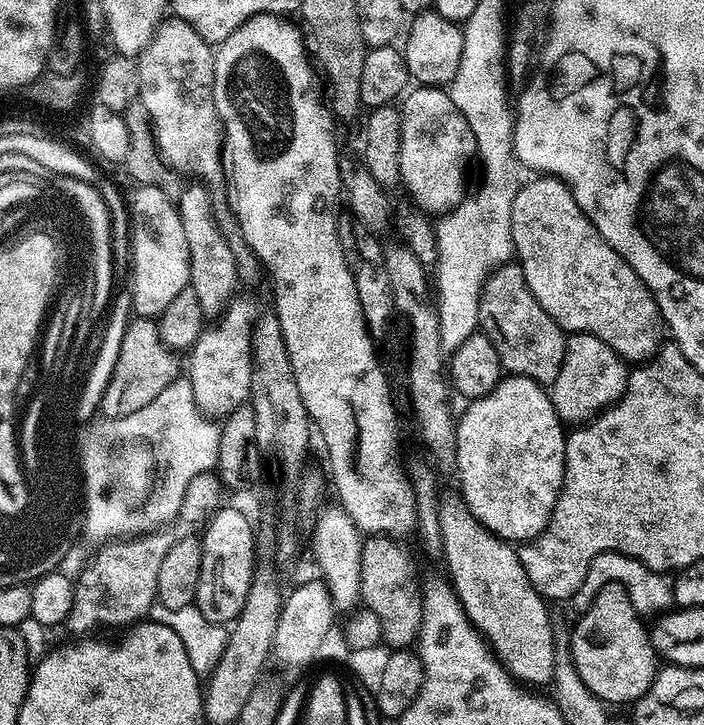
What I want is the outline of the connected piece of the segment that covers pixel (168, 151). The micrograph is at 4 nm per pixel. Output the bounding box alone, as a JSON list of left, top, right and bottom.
[135,14,225,185]

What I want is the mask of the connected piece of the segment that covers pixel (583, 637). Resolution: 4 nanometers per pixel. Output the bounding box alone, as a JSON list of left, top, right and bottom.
[570,582,658,705]

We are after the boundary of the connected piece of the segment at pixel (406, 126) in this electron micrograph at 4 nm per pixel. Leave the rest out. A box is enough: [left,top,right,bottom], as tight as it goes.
[400,86,460,214]

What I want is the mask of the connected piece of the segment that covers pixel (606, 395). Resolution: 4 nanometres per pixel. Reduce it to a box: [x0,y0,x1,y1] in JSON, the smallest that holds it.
[550,332,629,426]

